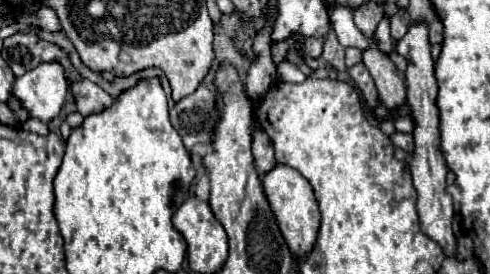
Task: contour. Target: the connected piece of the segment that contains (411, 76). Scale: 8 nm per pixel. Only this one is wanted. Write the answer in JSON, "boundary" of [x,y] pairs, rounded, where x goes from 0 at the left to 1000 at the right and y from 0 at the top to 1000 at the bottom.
{"boundary":[[[837,88],[833,124],[808,153],[808,190],[833,219],[829,248],[829,314],[833,314],[833,387],[837,423],[845,445],[845,518],[849,547],[837,577],[837,620],[845,686],[853,701],[849,766],[857,788],[861,839],[886,869],[906,927],[927,934],[931,927],[931,876],[922,854],[922,803],[927,803],[927,745],[918,708],[910,701],[910,635],[914,606],[898,547],[898,409],[890,387],[894,358],[894,299],[886,277],[886,219],[878,212],[878,153],[873,153],[873,95],[869,88]]]}

